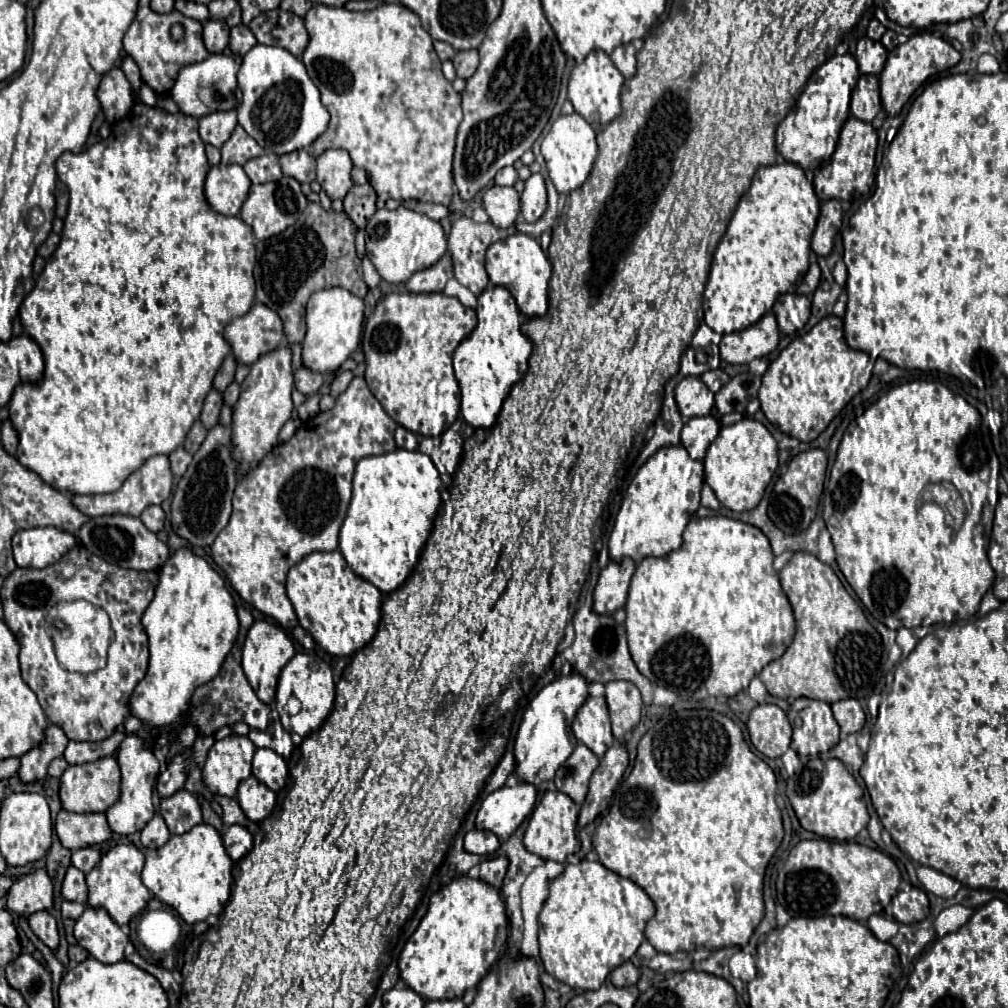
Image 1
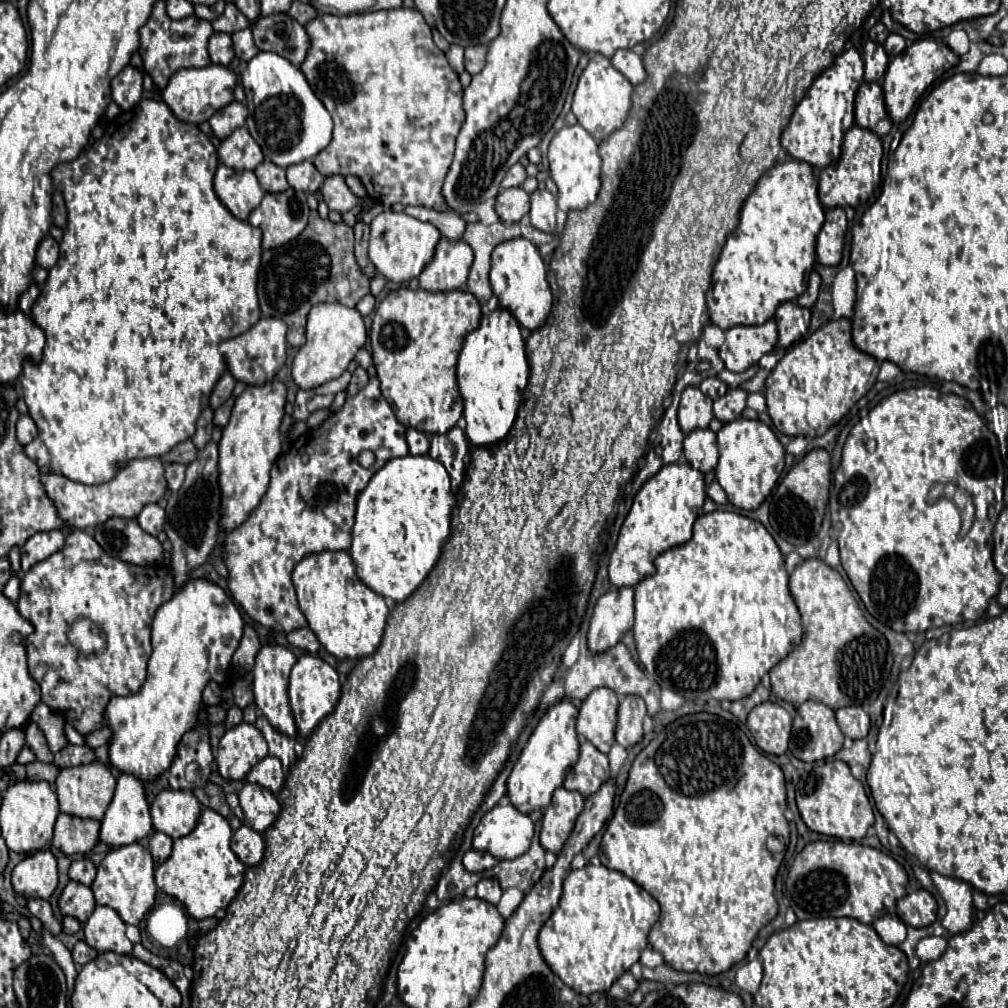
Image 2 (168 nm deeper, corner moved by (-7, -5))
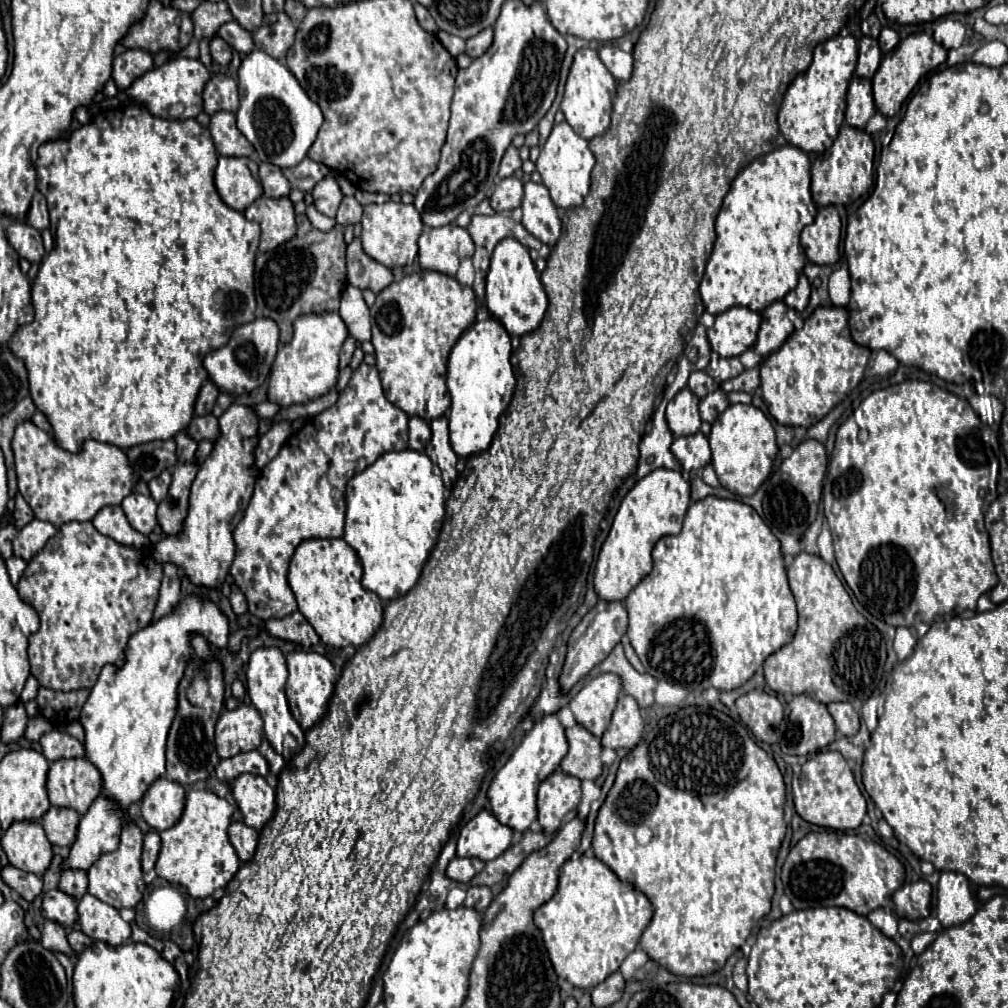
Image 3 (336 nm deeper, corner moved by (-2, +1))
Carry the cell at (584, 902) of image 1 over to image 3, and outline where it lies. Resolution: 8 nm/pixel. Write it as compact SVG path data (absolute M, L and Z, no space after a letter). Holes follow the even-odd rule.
M581 855L581 857L565 861L565 865L561 867L559 889L551 901L547 901L545 905L541 905L535 911L535 925L543 935L543 943L547 947L555 973L579 989L591 989L591 987L603 983L611 973L615 973L619 969L619 965L623 963L623 959L631 951L635 951L635 947L641 939L641 933L649 925L651 917L653 917L653 907L651 907L649 899L645 897L645 893L641 893L639 889L621 881L597 857Z

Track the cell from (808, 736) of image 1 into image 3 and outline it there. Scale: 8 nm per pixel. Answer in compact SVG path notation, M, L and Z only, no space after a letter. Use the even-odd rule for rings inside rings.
M807 695L793 697L785 709L779 747L787 755L809 755L835 741L835 721L827 707Z

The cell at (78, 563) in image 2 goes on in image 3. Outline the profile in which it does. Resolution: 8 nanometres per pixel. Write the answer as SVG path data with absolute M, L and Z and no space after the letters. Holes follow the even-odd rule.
M89 521L65 523L57 535L47 541L43 551L27 563L27 569L17 583L19 597L39 615L39 629L29 637L31 675L39 685L55 691L91 689L105 665L121 667L125 663L127 641L153 619L161 579L163 569L153 559L151 551L119 545L111 537L97 533Z

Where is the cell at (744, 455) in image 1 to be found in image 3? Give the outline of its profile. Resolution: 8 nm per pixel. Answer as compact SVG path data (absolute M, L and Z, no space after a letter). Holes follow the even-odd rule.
M731 405L711 425L709 443L713 451L711 465L719 477L719 483L729 491L745 497L753 495L759 485L771 475L773 459L777 457L775 431L765 413L753 405Z

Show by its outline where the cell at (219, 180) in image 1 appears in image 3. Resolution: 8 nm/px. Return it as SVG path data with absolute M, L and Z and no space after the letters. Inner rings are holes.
M219 157L213 181L221 199L235 211L245 211L263 193L261 183L257 179L257 163L249 157Z

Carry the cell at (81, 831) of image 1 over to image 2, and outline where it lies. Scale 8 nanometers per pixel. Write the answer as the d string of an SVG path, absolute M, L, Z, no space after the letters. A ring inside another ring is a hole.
M60 813L54 825L52 845L66 855L74 853L84 855L98 843L98 833L100 833L100 821Z

